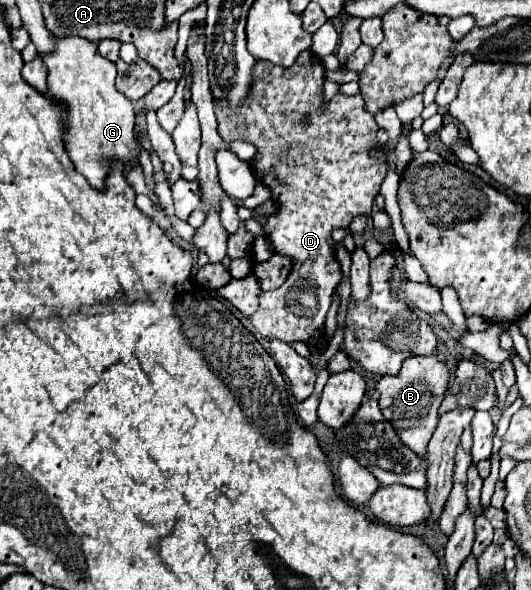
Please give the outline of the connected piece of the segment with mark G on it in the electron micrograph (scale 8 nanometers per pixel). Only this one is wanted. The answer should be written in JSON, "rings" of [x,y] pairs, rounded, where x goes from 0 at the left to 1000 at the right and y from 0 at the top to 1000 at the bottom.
{"rings":[[[102,58],[98,68],[105,81],[94,92],[72,95],[94,122],[94,163],[128,180],[128,207],[121,220],[124,254],[143,288],[177,319],[196,319],[207,268],[222,268],[230,275],[260,275],[252,180],[234,159],[218,153],[218,112],[185,92],[185,71],[169,71],[162,64],[109,64]]]}

